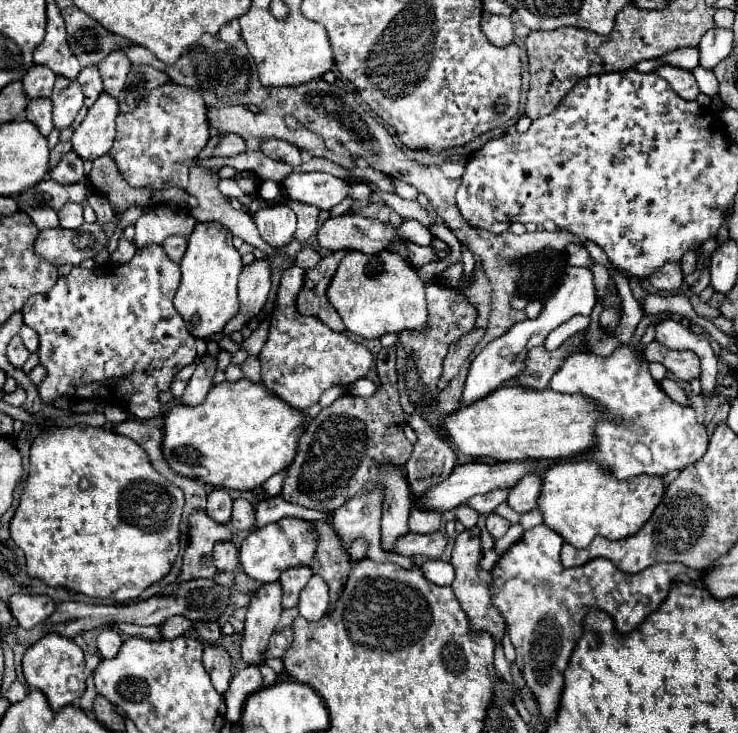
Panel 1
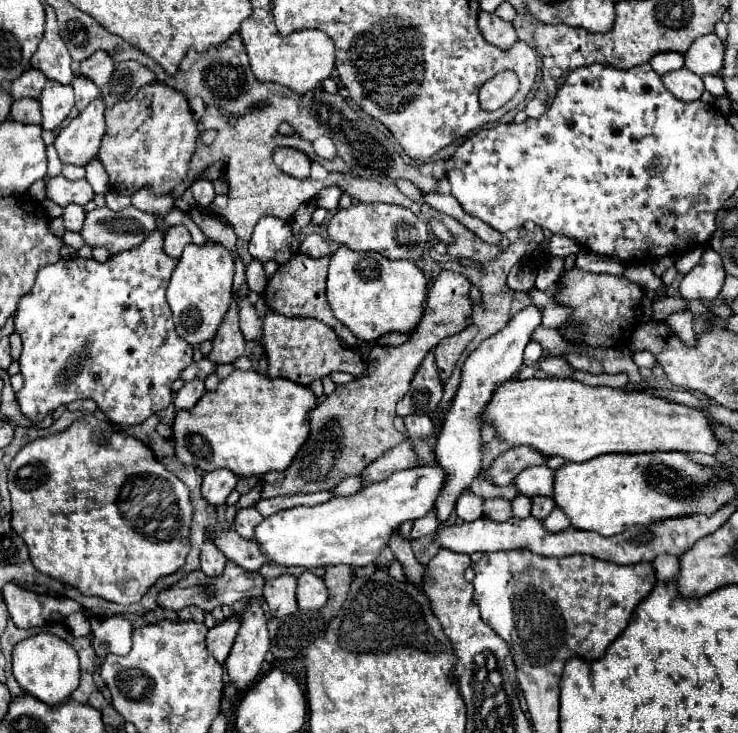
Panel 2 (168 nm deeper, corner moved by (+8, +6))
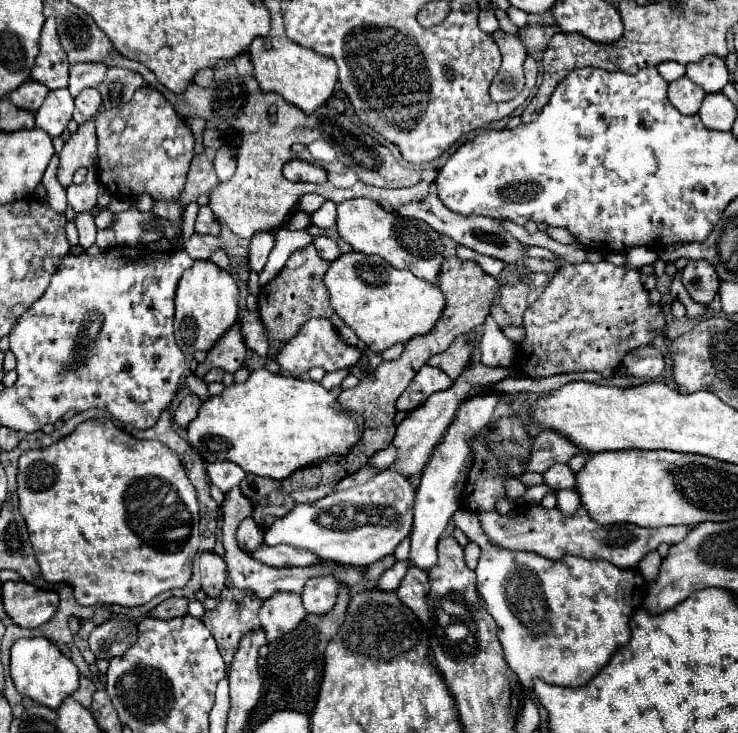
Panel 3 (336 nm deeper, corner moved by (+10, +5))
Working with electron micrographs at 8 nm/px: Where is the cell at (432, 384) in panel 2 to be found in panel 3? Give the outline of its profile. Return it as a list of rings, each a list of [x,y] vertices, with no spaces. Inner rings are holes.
[[[425,364],[415,378],[411,380],[409,388],[399,396],[397,400],[397,410],[401,412],[411,412],[417,406],[421,406],[431,394],[447,390],[453,384],[453,380],[449,380],[449,376],[445,376],[445,372],[441,372],[435,366]]]

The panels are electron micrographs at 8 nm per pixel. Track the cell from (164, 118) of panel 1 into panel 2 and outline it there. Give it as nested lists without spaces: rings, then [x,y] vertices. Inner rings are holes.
[[[159,81],[149,83],[133,101],[117,103],[113,109],[107,109],[105,121],[107,129],[99,149],[99,161],[109,175],[111,189],[133,195],[149,187],[153,195],[167,195],[185,179],[199,129],[187,99],[179,91]]]

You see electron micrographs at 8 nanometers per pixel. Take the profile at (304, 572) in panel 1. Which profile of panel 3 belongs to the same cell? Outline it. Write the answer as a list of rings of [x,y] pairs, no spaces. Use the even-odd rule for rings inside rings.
[[[275,592],[267,598],[259,610],[261,626],[267,632],[267,640],[273,642],[281,638],[285,632],[291,632],[299,626],[305,616],[305,608],[301,604],[301,596],[297,592]]]

